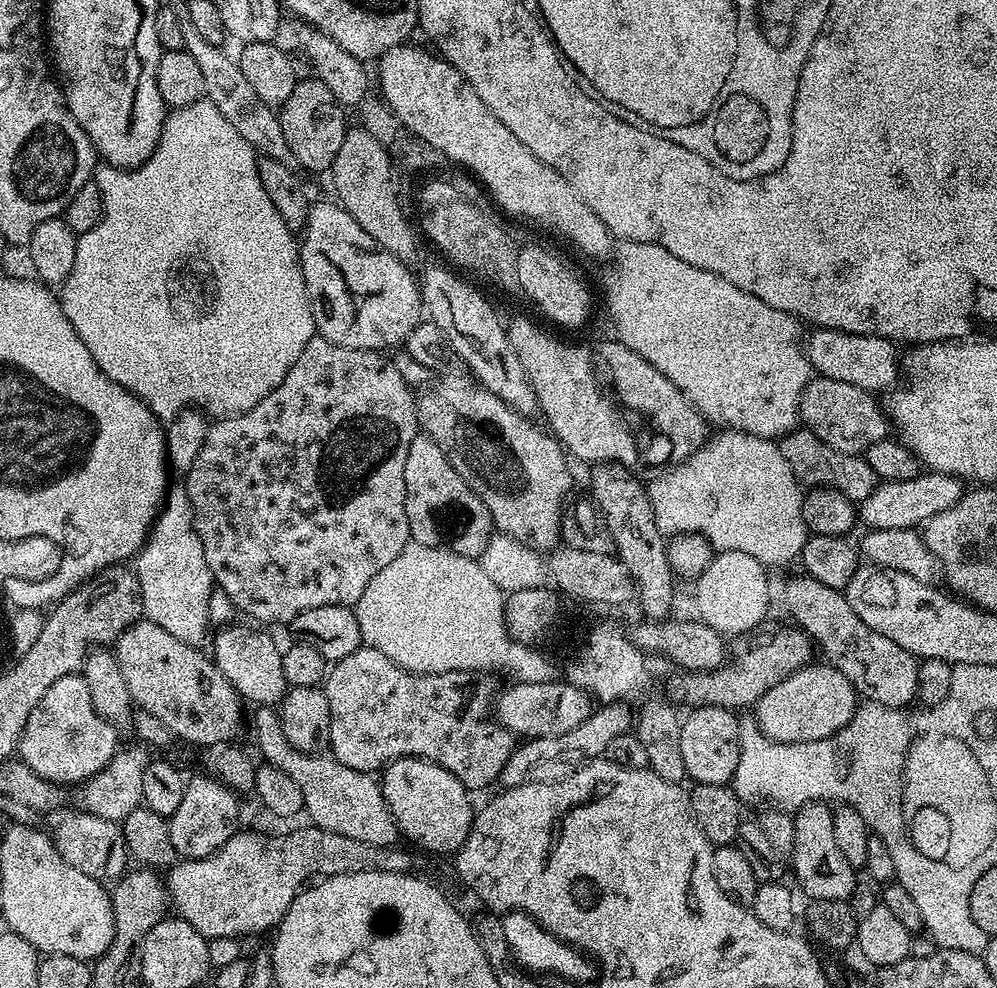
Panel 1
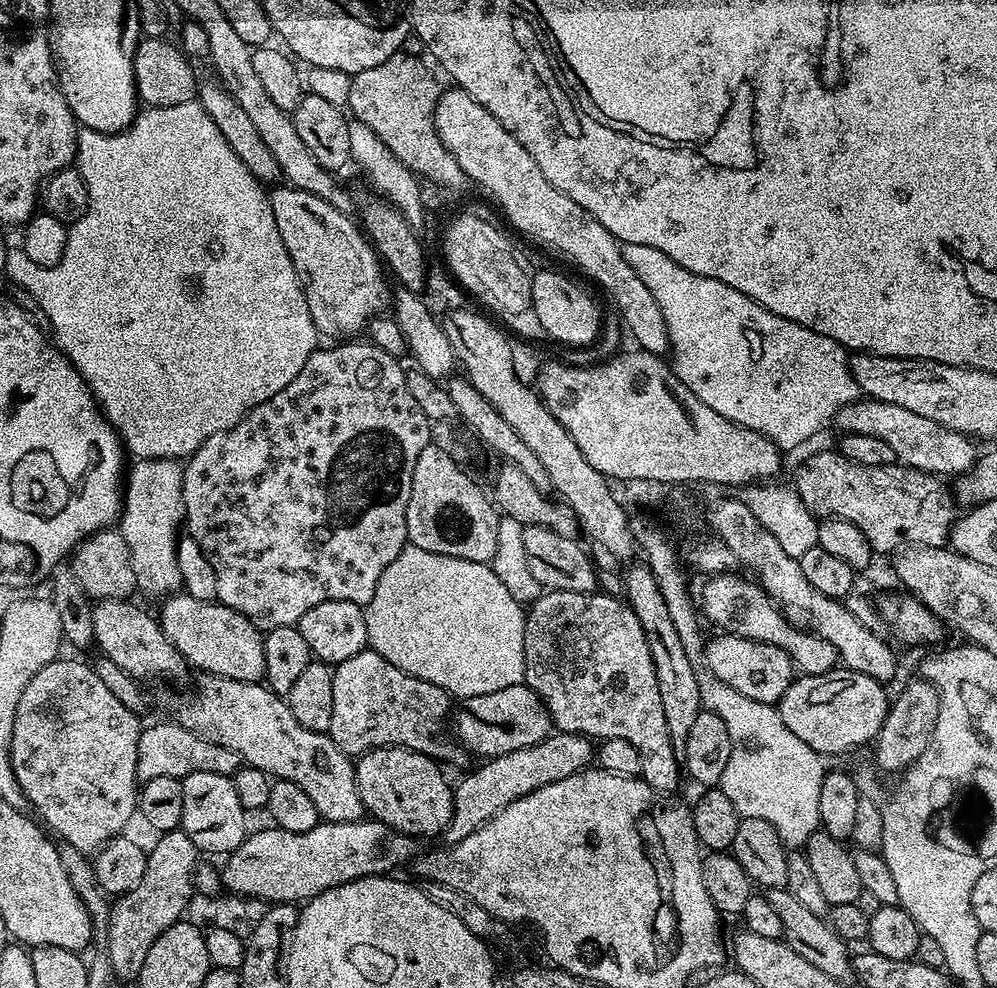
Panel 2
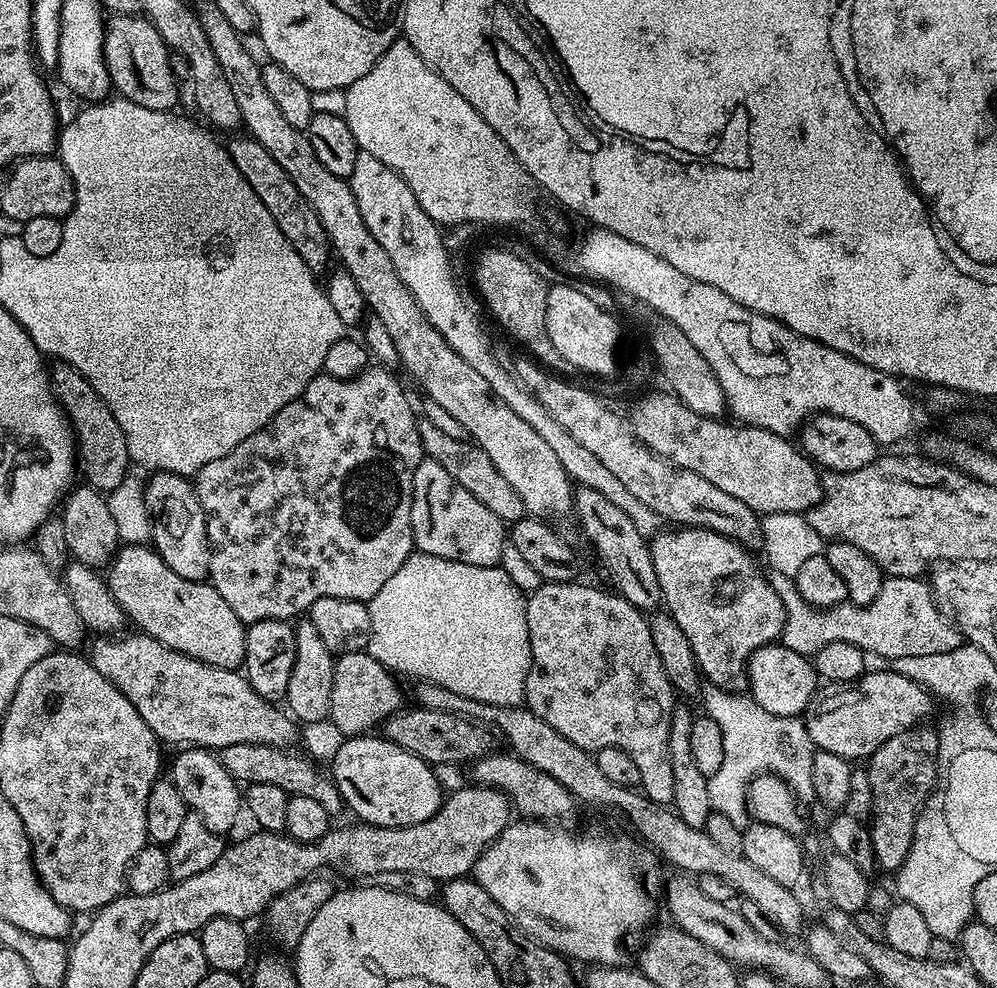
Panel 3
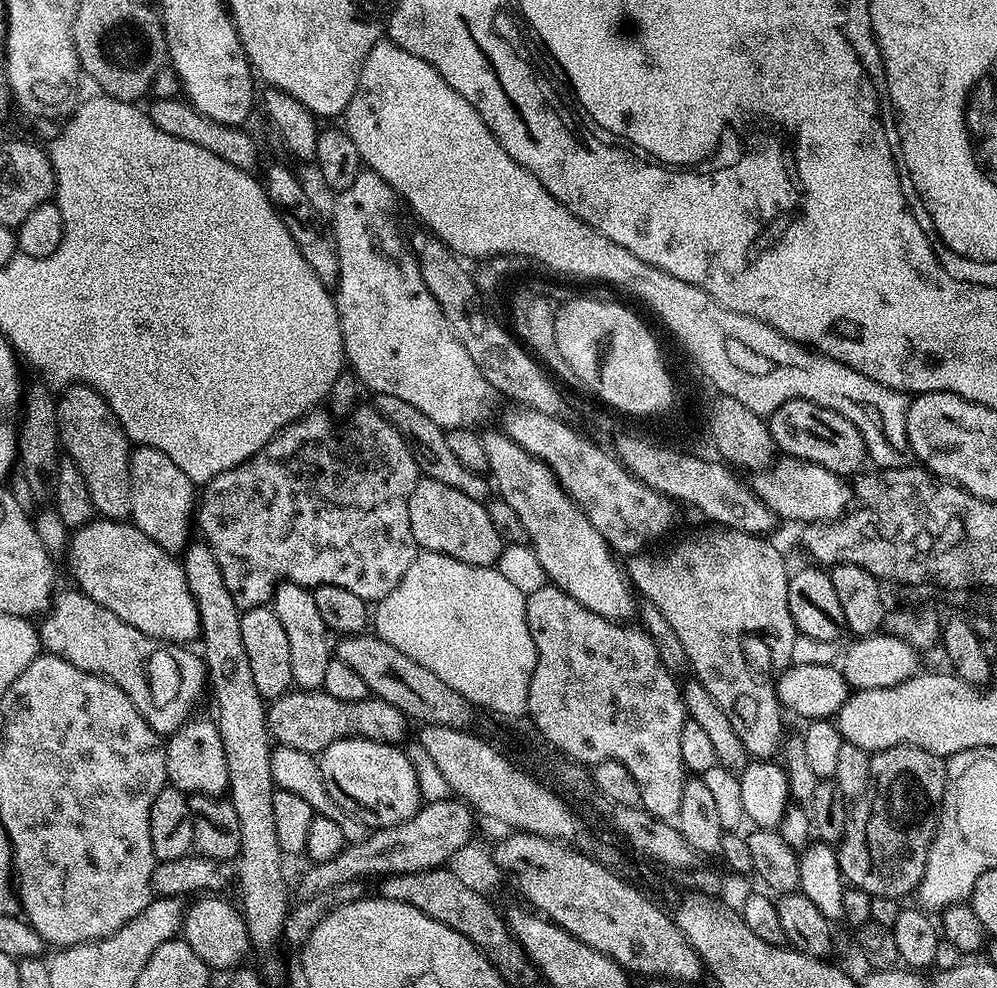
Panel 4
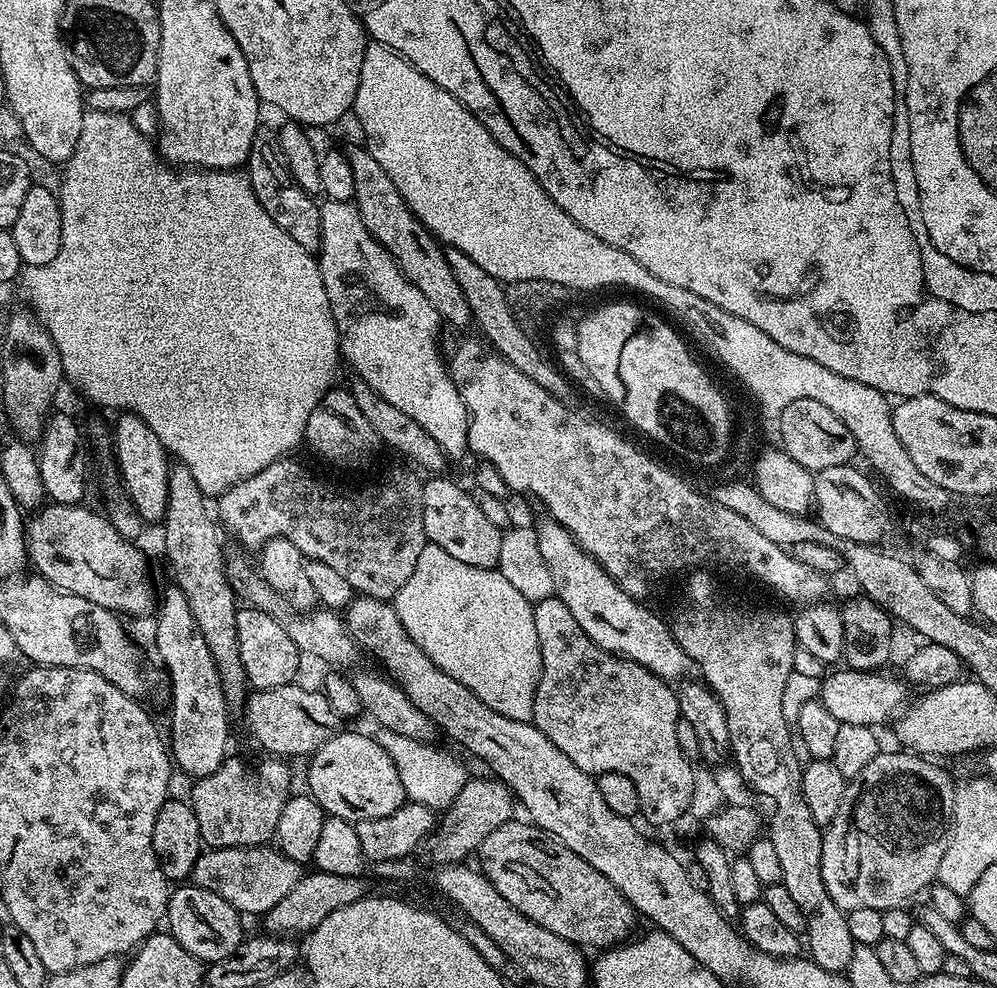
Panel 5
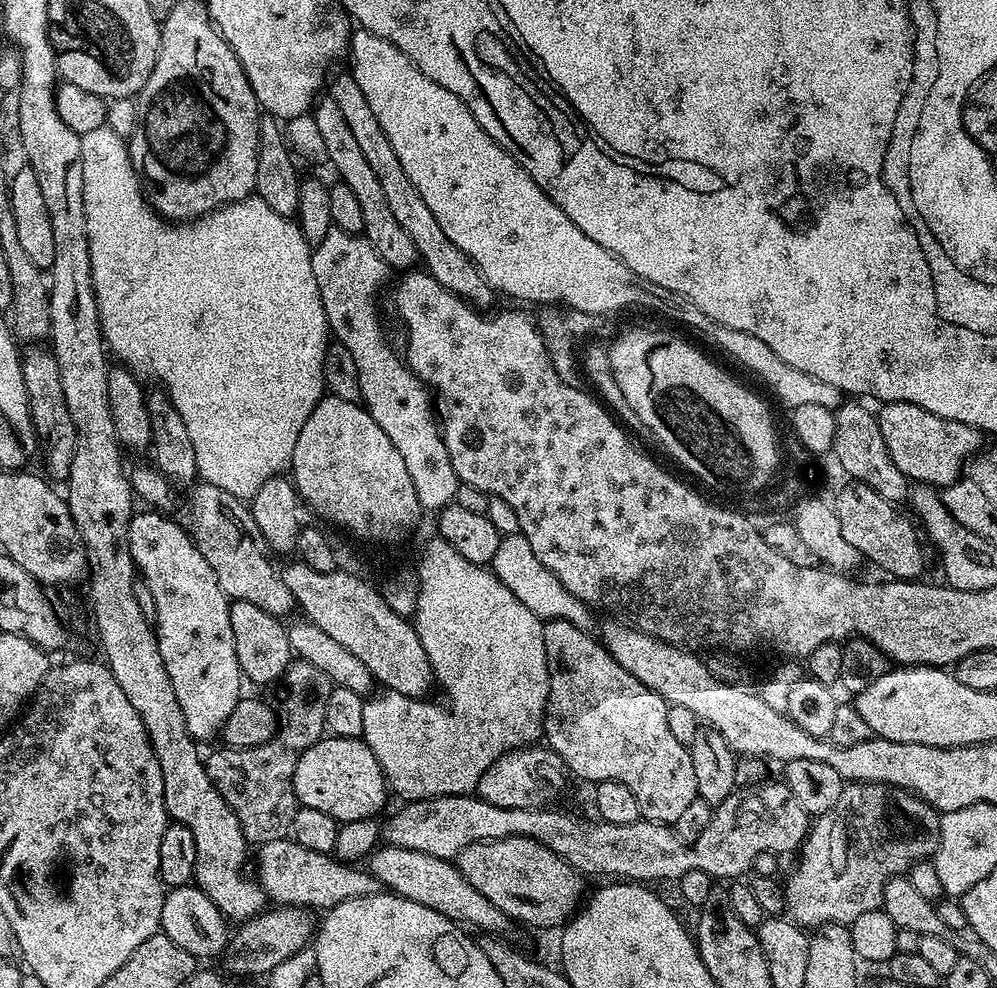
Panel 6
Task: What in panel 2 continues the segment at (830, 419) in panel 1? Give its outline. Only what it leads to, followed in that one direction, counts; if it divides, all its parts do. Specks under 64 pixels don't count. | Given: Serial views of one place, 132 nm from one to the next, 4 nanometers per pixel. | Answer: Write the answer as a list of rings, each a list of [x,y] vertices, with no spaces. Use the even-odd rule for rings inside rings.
[[[857,398],[853,404],[840,409],[838,425],[840,432],[847,434],[870,434],[870,438],[882,438],[890,450],[894,450],[897,461],[906,468],[917,468],[930,472],[941,478],[959,478],[971,472],[978,459],[978,451],[971,439],[960,432],[950,430],[931,418],[922,418],[905,410],[902,406],[894,406],[894,402],[882,402],[871,398]]]

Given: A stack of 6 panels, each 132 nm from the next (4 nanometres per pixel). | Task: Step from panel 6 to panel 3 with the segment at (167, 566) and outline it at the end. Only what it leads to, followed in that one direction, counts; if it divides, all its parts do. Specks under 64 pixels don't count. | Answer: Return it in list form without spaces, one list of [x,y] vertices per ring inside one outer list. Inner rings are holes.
[[[188,746],[177,752],[180,753],[172,760],[170,779],[178,786],[178,794],[182,794],[189,809],[197,812],[200,820],[206,822],[206,826],[210,826],[210,830],[228,834],[235,826],[240,812],[242,816],[241,785],[230,774],[226,774],[226,766],[222,766],[215,751]]]

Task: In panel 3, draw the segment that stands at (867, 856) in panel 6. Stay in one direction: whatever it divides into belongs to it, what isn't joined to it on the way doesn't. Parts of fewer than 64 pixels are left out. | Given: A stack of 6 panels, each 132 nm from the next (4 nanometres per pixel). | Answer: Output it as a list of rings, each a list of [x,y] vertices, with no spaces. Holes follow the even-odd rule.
[[[934,727],[907,728],[902,734],[890,738],[867,761],[866,771],[872,791],[870,831],[876,851],[876,862],[889,874],[895,873],[912,852],[912,835],[920,809],[937,787],[936,759],[940,733]]]

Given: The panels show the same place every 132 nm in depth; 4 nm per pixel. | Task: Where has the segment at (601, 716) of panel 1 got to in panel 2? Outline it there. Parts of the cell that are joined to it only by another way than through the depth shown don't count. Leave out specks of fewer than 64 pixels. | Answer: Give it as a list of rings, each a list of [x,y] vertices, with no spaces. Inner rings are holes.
[[[553,731],[545,740],[526,750],[514,750],[510,754],[494,756],[483,761],[481,768],[473,767],[457,783],[452,798],[452,817],[442,836],[449,845],[462,842],[474,830],[478,830],[490,818],[494,818],[510,802],[562,778],[570,778],[576,772],[583,772],[594,760],[594,744],[577,732]]]

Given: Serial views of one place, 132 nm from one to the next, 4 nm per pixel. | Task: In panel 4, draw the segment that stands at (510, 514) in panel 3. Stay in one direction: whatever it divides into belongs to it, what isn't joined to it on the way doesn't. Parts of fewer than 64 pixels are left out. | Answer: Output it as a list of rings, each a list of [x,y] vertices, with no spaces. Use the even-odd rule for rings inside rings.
[[[379,394],[375,399],[376,411],[381,412],[404,435],[404,439],[408,441],[408,447],[412,449],[416,465],[420,467],[421,473],[427,479],[437,480],[446,486],[454,486],[454,490],[462,490],[462,494],[466,494],[466,498],[474,498],[481,502],[489,499],[489,477],[474,470],[468,470],[466,466],[462,466],[462,462],[458,462],[458,458],[454,458],[454,450],[450,450],[450,446],[446,446],[445,429],[430,422],[430,418],[426,418],[426,414],[422,414],[422,410],[410,406],[410,402],[402,402],[402,398],[394,398],[390,394]]]

